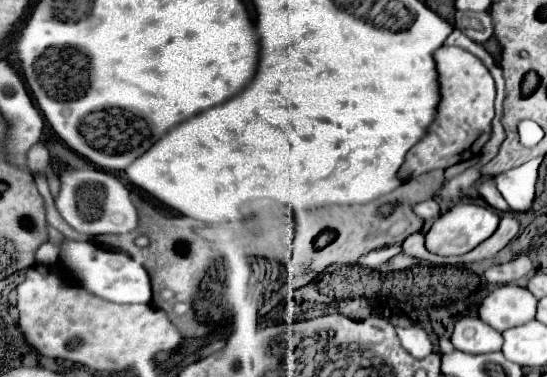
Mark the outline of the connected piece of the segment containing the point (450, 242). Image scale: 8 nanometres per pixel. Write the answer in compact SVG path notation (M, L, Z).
M457 204L449 212L441 214L429 232L425 234L425 248L439 256L461 256L477 248L481 242L485 242L499 226L499 214L497 210L489 206L477 206L477 204Z

